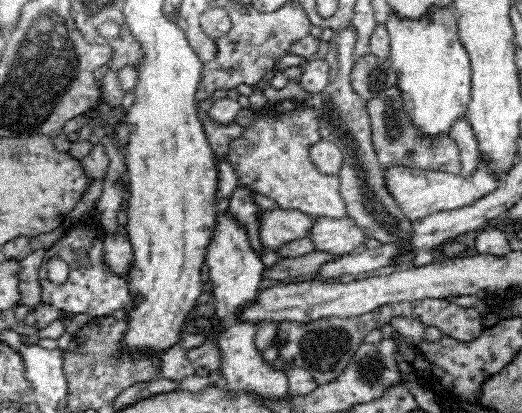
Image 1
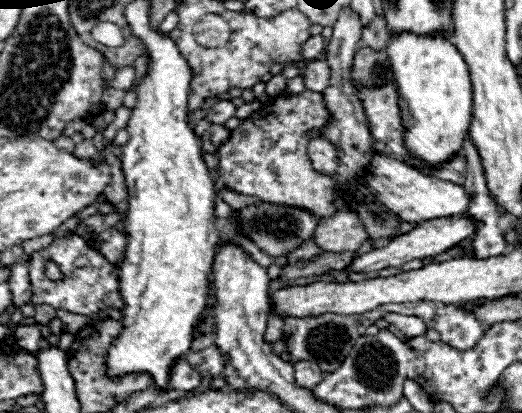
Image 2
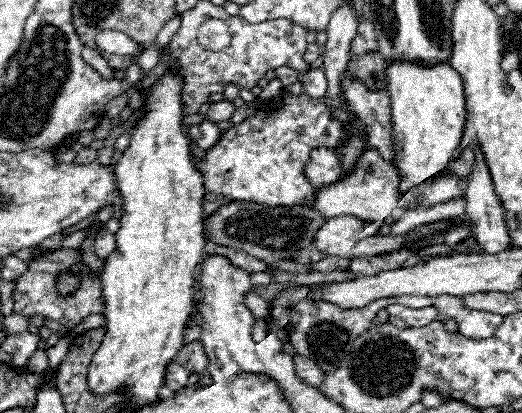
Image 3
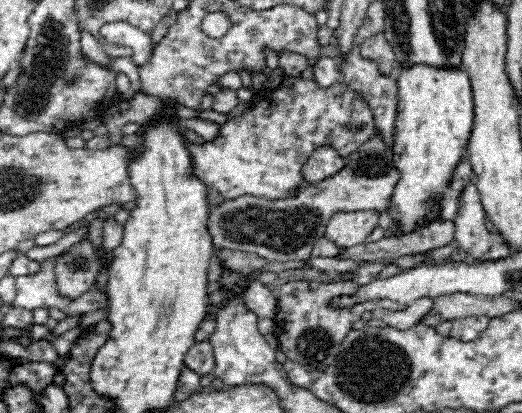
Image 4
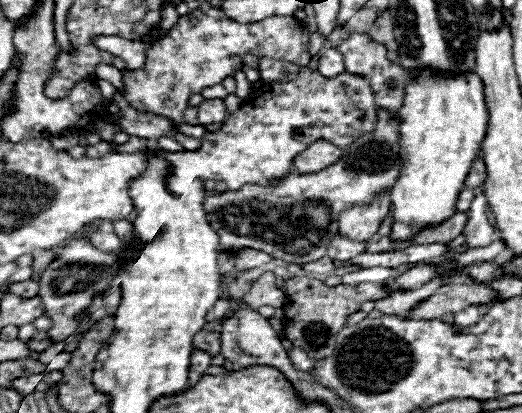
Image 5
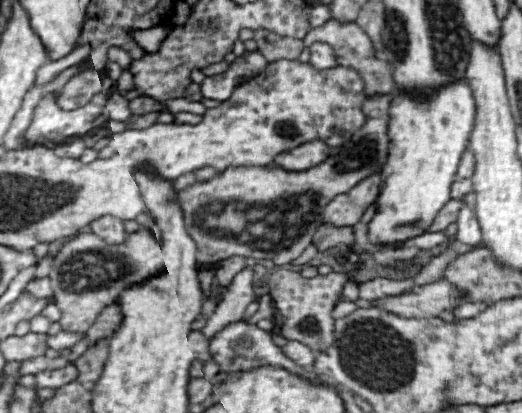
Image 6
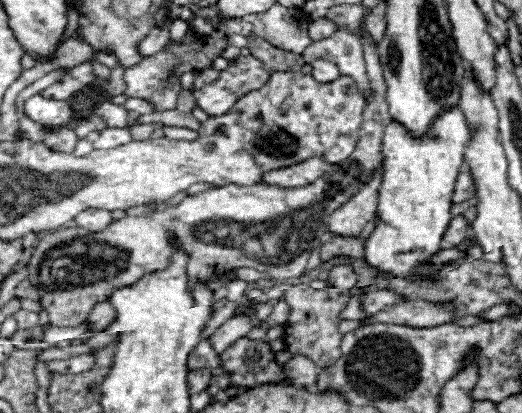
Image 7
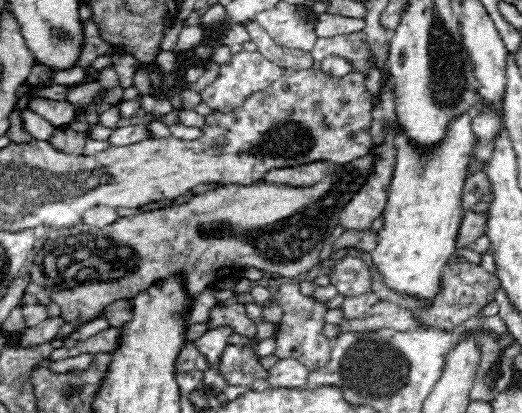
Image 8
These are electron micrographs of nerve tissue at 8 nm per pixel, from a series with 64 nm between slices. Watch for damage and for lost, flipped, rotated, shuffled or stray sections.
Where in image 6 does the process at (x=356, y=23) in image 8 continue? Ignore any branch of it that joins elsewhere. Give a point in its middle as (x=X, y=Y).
(x=320, y=14)

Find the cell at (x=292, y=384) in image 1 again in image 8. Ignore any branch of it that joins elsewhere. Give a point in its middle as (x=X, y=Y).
(x=289, y=374)

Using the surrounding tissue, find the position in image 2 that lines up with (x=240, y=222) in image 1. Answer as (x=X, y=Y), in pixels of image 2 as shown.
(x=240, y=225)

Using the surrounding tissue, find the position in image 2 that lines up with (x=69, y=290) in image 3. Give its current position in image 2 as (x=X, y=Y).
(x=76, y=282)

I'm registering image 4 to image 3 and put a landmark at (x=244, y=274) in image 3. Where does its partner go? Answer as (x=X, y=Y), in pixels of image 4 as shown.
(x=254, y=270)

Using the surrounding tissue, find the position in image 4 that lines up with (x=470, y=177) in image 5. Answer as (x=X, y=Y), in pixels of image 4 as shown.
(x=460, y=183)

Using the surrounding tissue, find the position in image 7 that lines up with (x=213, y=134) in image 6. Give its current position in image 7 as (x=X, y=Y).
(x=212, y=151)

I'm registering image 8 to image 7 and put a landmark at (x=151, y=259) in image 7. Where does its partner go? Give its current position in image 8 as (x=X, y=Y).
(x=160, y=257)

